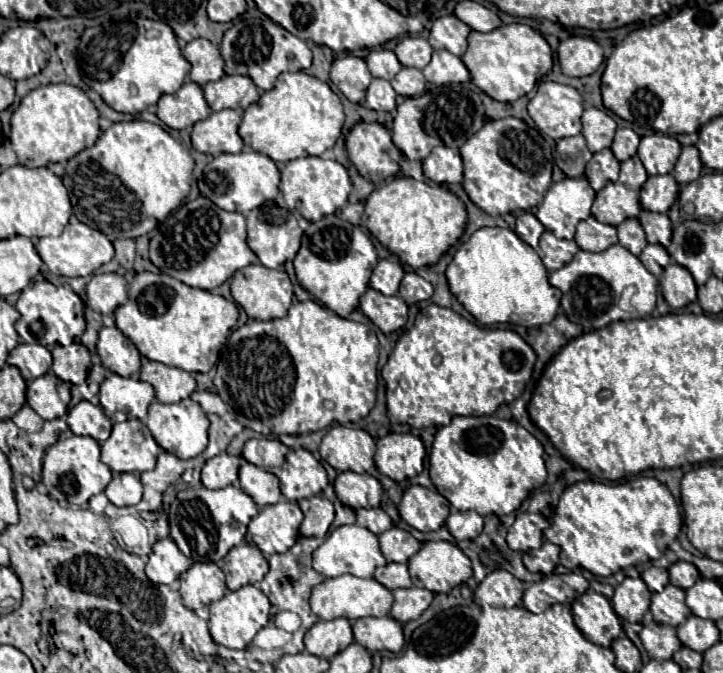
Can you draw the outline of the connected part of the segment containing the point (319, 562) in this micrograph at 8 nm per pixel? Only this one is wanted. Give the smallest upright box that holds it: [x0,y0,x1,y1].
[313,524,387,578]

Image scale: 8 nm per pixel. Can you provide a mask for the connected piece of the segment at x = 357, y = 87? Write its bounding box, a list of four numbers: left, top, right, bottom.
[331,56,373,102]

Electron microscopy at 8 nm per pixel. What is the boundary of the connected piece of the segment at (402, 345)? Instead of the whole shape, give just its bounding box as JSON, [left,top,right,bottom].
[381,306,537,428]

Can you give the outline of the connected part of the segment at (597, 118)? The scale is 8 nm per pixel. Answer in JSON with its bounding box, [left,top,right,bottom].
[581,108,617,152]

